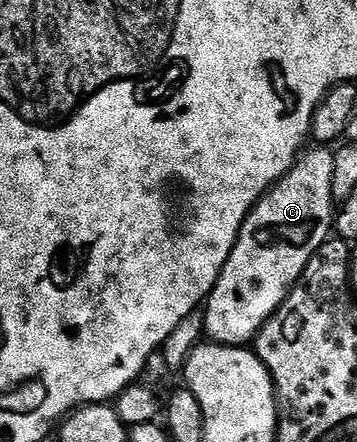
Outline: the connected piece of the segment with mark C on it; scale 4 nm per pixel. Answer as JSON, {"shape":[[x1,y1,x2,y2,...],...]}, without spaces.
{"shape":[[327,148,315,149,319,150,308,149,300,153,285,177,279,179,260,198,245,220,237,244,205,303,205,334,212,343,246,347,259,329,277,313,279,305,287,299,295,281,301,276,301,272,305,272,305,264,309,264,314,254,332,237,337,213,337,203,333,196,335,155]]}

